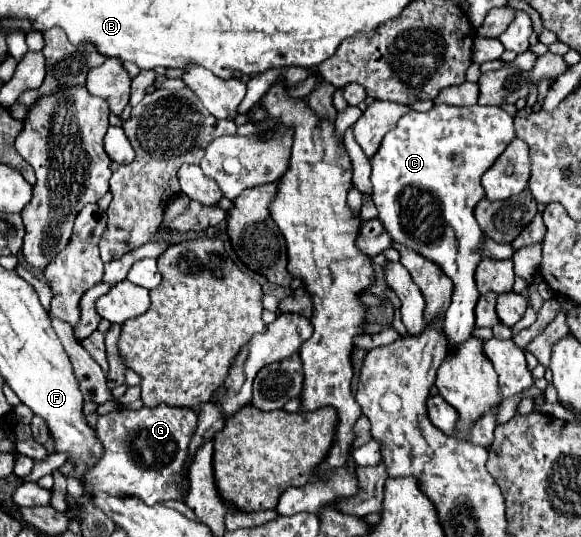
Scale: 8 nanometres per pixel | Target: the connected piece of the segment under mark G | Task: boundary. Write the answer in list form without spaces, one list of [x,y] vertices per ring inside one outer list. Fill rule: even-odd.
[[[141,407],[137,411],[113,411],[97,419],[95,433],[103,445],[103,455],[93,463],[83,477],[85,495],[97,493],[117,497],[137,497],[145,505],[155,505],[167,499],[183,499],[179,477],[183,477],[183,461],[187,461],[187,445],[195,431],[197,415],[181,407]]]

